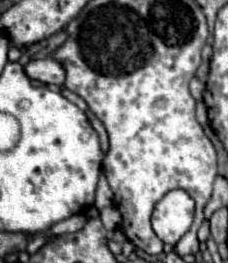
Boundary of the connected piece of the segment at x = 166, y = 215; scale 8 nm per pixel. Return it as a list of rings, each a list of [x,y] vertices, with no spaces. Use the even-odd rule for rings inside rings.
[[[184,190],[166,194],[152,214],[152,228],[162,242],[174,244],[174,236],[184,236],[194,218],[194,200]]]

